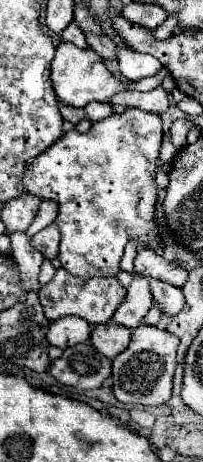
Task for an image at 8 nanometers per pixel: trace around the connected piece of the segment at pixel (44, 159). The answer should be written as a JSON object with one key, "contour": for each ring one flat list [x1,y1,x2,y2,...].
{"contour":[[128,108,122,114,112,114,106,120,92,124,86,134,68,130,58,138,50,150,36,156,24,172,24,192,38,196,40,200,52,200,58,204,58,216,54,224,60,228,60,254,62,268,78,278,92,276,118,276,120,258,124,246,136,240,140,248,160,250,160,234,156,224,156,198,158,190,154,176,158,170,158,152,162,142,162,120,158,114]]}

